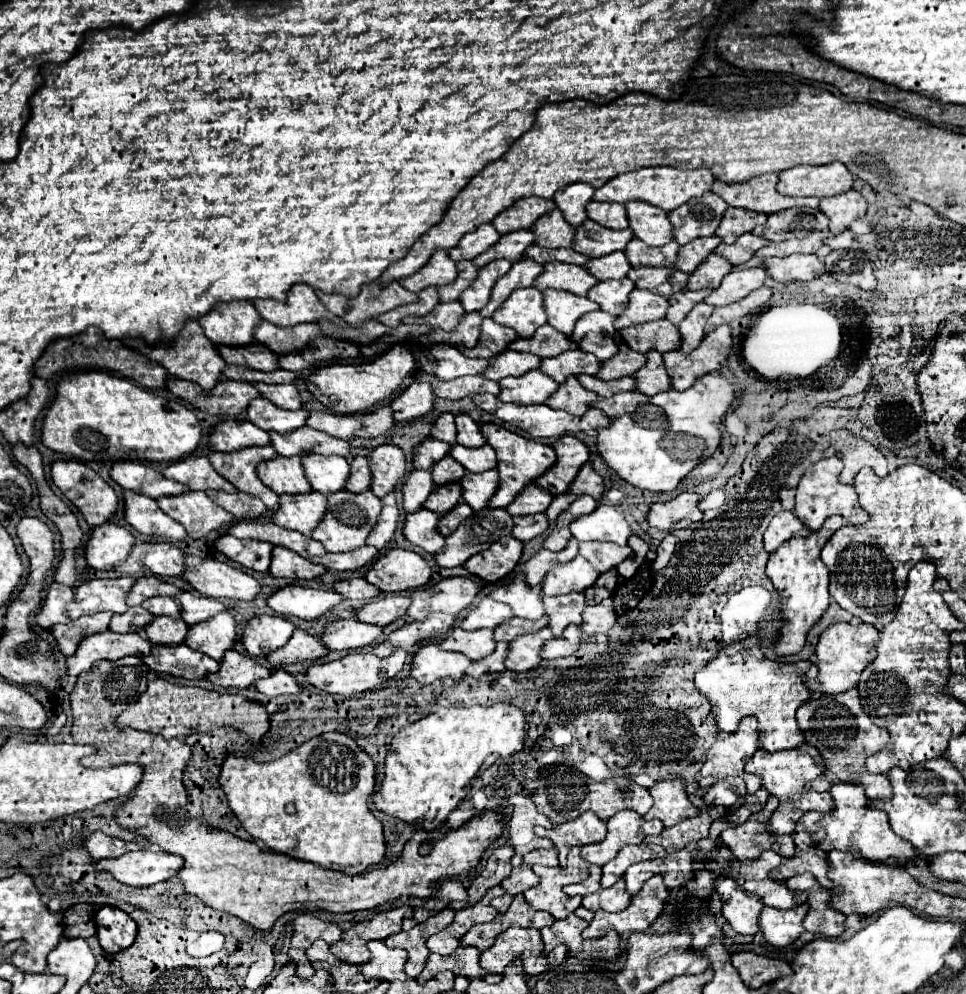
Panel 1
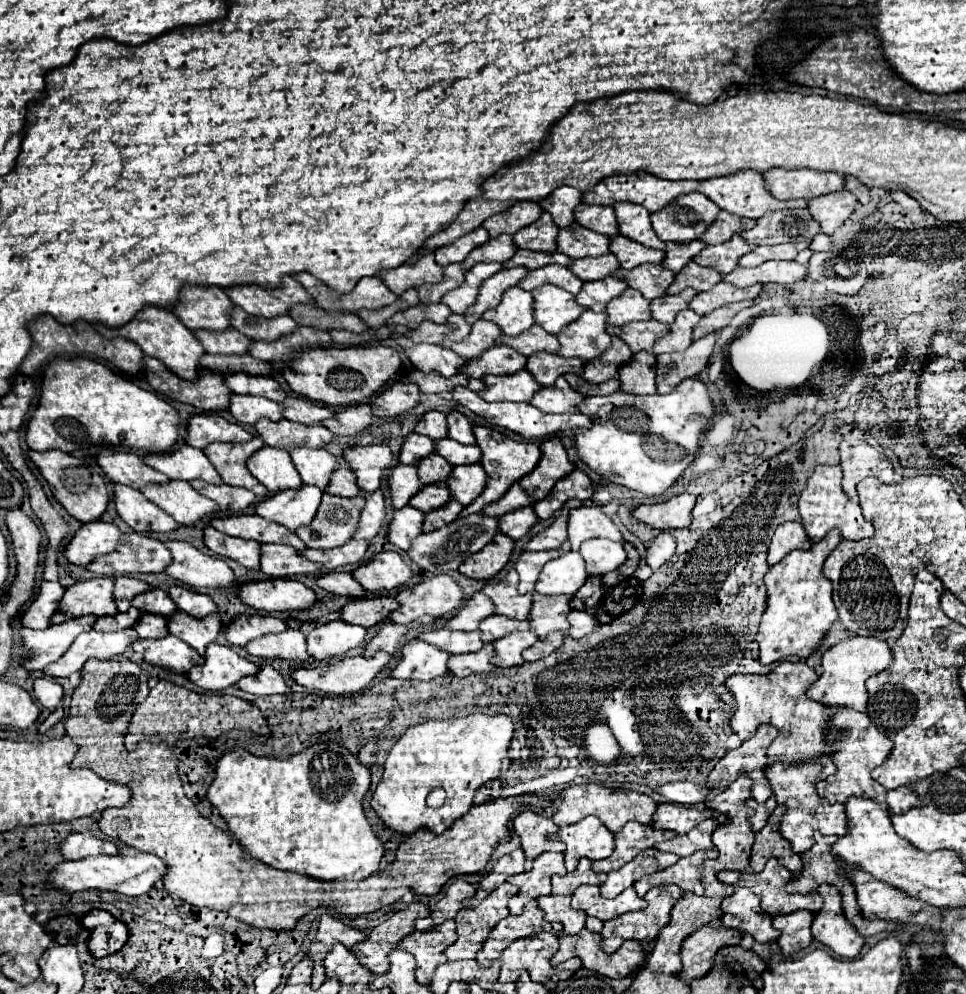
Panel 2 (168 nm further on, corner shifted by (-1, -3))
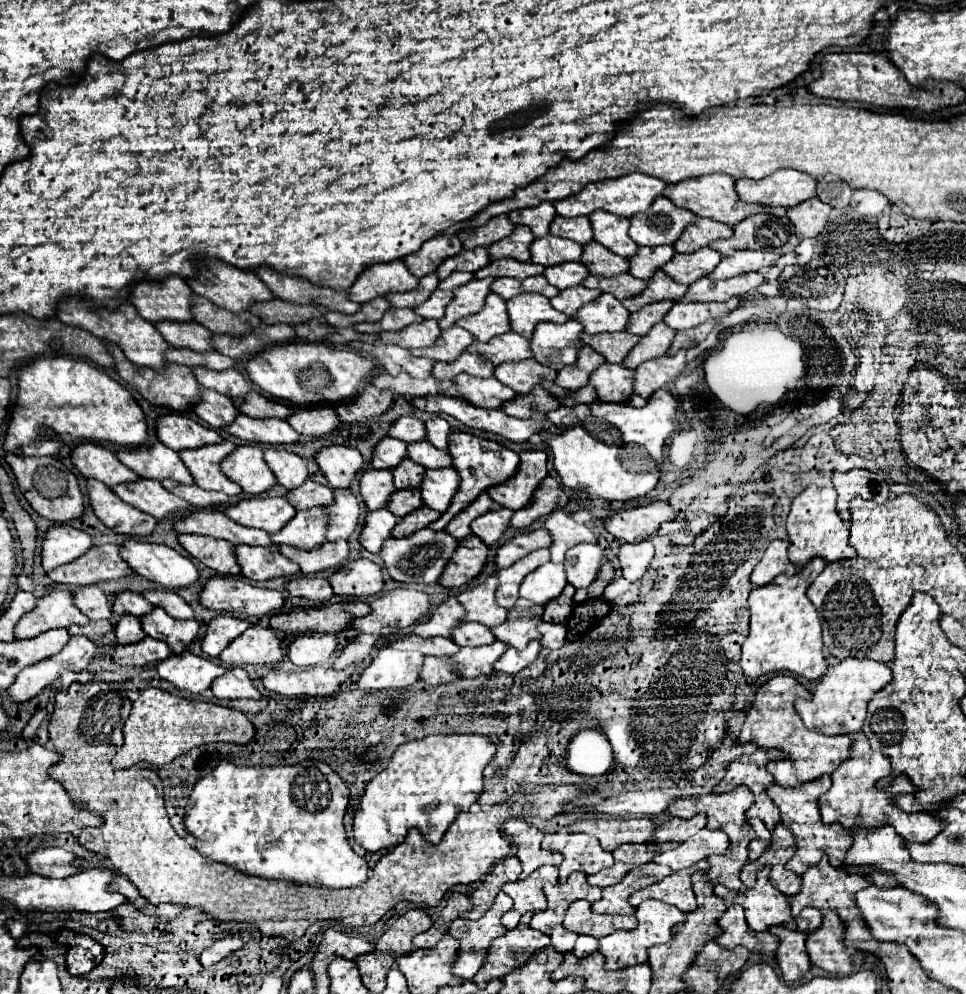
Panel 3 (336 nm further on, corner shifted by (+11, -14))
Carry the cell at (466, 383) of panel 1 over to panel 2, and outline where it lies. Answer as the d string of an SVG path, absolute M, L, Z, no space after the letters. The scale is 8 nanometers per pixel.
M413 370L405 376L405 380L409 382L415 382L419 386L421 392L425 394L441 394L441 392L447 392L447 390L453 390L455 386L467 386L469 384L469 378L465 374L455 374L451 378L443 378L439 376L437 372L431 372L431 374L423 374L419 370Z

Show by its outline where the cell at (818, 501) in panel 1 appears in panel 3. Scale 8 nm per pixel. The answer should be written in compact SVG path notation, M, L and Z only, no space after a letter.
M809 485L805 487L791 503L787 517L787 535L789 535L789 559L797 567L803 567L813 557L823 557L825 561L839 561L855 557L857 551L849 545L849 527L839 517L835 509L837 493L829 487Z

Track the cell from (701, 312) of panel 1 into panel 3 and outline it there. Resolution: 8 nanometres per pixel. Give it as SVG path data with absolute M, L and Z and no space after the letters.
M657 323L651 329L651 333L641 337L639 347L635 347L635 351L631 351L631 355L627 355L627 363L623 363L623 365L629 369L635 369L649 359L667 355L669 347L673 343L673 337L675 337L675 329L667 327L665 323Z

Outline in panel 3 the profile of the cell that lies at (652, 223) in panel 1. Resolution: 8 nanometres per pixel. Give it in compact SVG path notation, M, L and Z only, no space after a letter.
M595 211L589 215L589 221L593 225L593 237L613 253L621 257L633 257L637 255L639 245L629 237L629 219L617 217L613 213Z

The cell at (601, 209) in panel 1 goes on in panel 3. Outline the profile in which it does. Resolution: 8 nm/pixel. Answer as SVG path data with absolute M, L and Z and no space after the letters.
M555 217L551 223L551 235L557 237L565 237L571 241L577 241L581 245L587 245L589 241L593 241L593 227L589 217Z

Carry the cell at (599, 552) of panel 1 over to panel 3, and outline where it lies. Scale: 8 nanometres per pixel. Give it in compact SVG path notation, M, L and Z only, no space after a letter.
M581 543L567 551L565 555L565 573L567 581L573 587L589 587L601 569L603 551L597 543Z

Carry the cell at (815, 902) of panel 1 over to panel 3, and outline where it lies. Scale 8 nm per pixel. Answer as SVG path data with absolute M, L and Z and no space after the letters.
M823 911L823 923L817 931L807 935L807 953L813 965L831 975L855 973L863 965L863 953L843 945L845 925L837 911Z

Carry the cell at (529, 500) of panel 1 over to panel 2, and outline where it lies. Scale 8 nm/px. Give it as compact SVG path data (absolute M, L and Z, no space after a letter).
M513 484L505 494L503 494L503 500L497 500L493 504L489 504L487 508L483 508L483 514L485 516L503 516L505 512L513 512L515 508L521 508L521 506L531 506L531 498L527 496L527 492L519 486L519 484Z

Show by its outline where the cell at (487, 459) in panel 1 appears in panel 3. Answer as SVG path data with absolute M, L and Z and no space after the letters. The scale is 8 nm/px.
M429 441L409 443L409 445L407 445L407 457L413 459L415 463L423 465L425 469L451 467L451 455L449 455L447 451L439 451L439 449L433 447Z

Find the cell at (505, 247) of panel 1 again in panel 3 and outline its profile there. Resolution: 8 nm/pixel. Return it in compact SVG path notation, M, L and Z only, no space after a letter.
M477 247L477 249L471 249L471 251L461 251L459 255L455 255L451 259L445 259L443 267L439 267L437 275L443 281L453 271L471 271L471 273L475 273L481 267L487 267L487 263L491 263L487 247Z

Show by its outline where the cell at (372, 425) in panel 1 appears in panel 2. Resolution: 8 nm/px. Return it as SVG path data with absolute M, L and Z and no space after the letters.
M353 404L335 412L335 420L323 420L323 426L327 426L335 436L355 436L357 432L365 430L371 420L373 414L369 404Z

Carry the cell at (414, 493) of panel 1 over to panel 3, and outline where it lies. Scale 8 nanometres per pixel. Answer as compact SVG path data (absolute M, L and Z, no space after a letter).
M367 469L363 473L363 477L361 477L361 495L365 499L365 505L371 511L385 509L393 493L395 493L395 485L393 485L393 473L391 471Z

